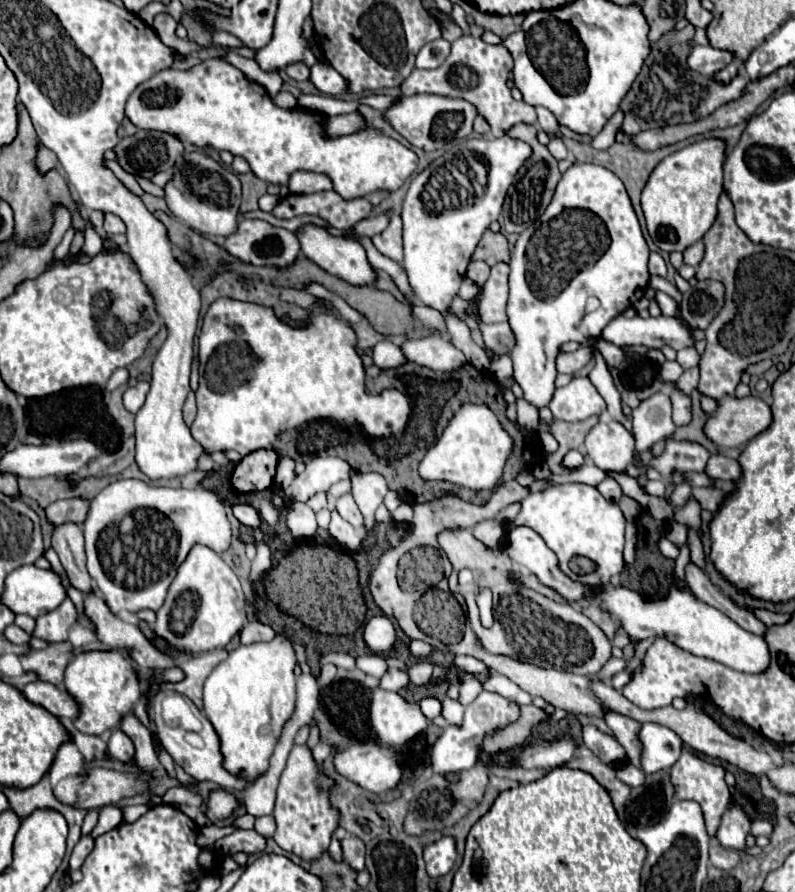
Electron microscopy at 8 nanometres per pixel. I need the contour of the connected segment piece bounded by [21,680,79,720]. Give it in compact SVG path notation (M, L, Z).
M43 680L29 682L21 688L21 694L31 704L37 704L37 706L49 710L57 718L73 720L79 714L79 706L75 704L75 700L65 690L59 690L57 686L53 686L49 682L43 682Z

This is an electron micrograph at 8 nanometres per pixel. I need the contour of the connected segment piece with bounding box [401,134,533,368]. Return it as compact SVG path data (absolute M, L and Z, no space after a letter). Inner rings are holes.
M507 134L501 138L469 138L463 142L463 146L475 150L489 164L489 182L487 182L485 194L481 198L477 198L475 204L469 204L469 206L443 210L439 214L427 212L427 208L421 200L421 192L423 192L427 180L431 178L431 172L435 170L437 162L431 164L427 170L419 172L407 190L407 196L403 202L403 212L401 212L403 250L405 250L403 268L407 272L409 286L415 294L415 298L421 304L431 306L443 314L445 326L447 326L447 336L451 336L451 342L455 344L455 348L459 348L465 354L467 362L471 362L475 368L489 368L489 358L487 358L485 350L473 342L469 326L451 312L451 300L457 294L459 284L465 278L465 270L469 266L471 254L473 254L481 234L489 228L489 224L493 220L499 218L507 188L511 186L511 180L515 178L515 174L519 172L519 168L525 164L525 160L531 156L533 150L527 142L515 140Z

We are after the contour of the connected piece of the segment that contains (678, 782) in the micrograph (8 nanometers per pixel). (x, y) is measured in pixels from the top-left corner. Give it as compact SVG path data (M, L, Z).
M683 750L681 758L671 766L671 782L675 786L675 794L677 798L687 798L687 800L697 800L703 808L703 816L705 816L705 824L707 824L707 832L711 838L715 838L717 826L721 822L721 816L729 804L729 788L725 784L725 770L719 764L711 764L705 762L701 758L697 758L695 754Z

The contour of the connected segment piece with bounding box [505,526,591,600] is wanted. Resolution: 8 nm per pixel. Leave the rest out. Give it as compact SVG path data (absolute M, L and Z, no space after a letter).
M527 526L511 528L509 534L507 534L507 538L505 538L505 550L507 550L507 554L509 554L511 560L515 560L515 562L527 566L545 586L557 590L557 592L559 592L561 596L565 596L567 600L579 600L579 598L583 598L583 596L591 596L591 594L587 594L587 588L585 588L583 584L575 584L573 580L569 580L569 578L559 570L559 566L557 566L557 556L547 548L547 544L543 542L543 538L541 538L537 532L533 532L531 528L527 528Z

